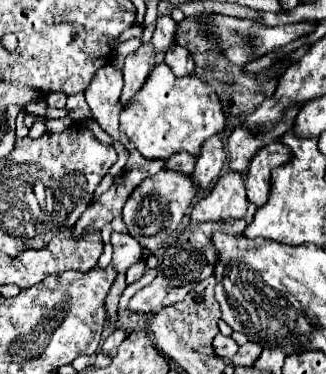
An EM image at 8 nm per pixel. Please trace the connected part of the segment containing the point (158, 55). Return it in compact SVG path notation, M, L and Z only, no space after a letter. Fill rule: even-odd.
M143 44L135 54L125 58L123 66L123 94L121 94L121 104L127 104L127 100L139 92L139 88L145 84L149 72L155 68L155 60L163 60L163 52L155 52L151 44Z

